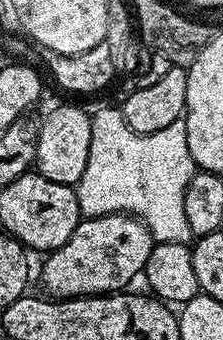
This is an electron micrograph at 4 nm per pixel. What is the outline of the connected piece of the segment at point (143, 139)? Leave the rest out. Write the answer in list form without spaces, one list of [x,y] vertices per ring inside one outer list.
[[[117,106],[102,107],[90,115],[92,145],[88,149],[88,165],[76,184],[78,204],[83,216],[133,215],[142,220],[155,243],[189,244],[195,238],[188,229],[184,213],[184,193],[195,173],[192,153],[188,153],[185,118],[172,121],[160,133],[136,133],[128,129]]]

